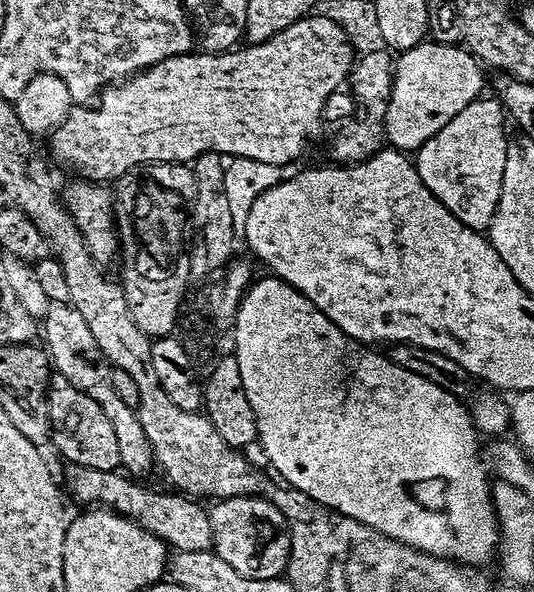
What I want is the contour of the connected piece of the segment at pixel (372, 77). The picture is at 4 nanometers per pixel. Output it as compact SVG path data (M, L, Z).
M387 47L372 48L364 57L353 63L350 84L356 87L356 109L352 117L340 128L340 133L332 140L332 156L336 162L359 162L367 160L381 147L385 139L384 119L388 103L392 100L392 80L394 77L394 56Z

